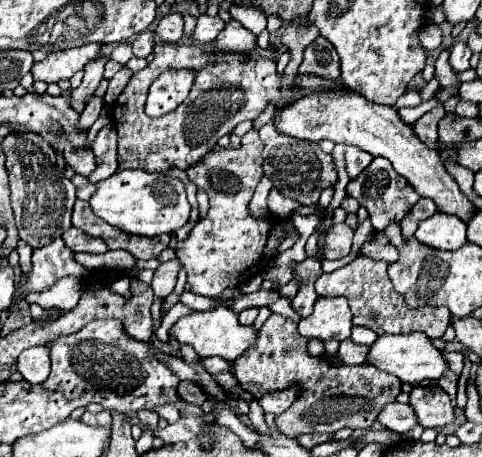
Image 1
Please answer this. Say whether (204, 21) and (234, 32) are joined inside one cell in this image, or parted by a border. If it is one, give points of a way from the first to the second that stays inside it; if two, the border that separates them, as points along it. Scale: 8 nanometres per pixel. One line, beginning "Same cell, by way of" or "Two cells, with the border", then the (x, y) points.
Two cells, with the border (210, 47), (215, 42), (215, 39), (218, 39), (220, 32), (222, 32), (222, 30), (225, 28), (225, 23)

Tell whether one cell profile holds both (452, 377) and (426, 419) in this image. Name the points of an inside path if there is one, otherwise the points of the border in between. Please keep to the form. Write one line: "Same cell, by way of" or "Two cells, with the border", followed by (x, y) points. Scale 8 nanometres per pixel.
Two cells, with the border (436, 382), (438, 383), (438, 386), (440, 386), (440, 388), (444, 390), (444, 392), (448, 393), (448, 396), (451, 398), (451, 401), (454, 402)

